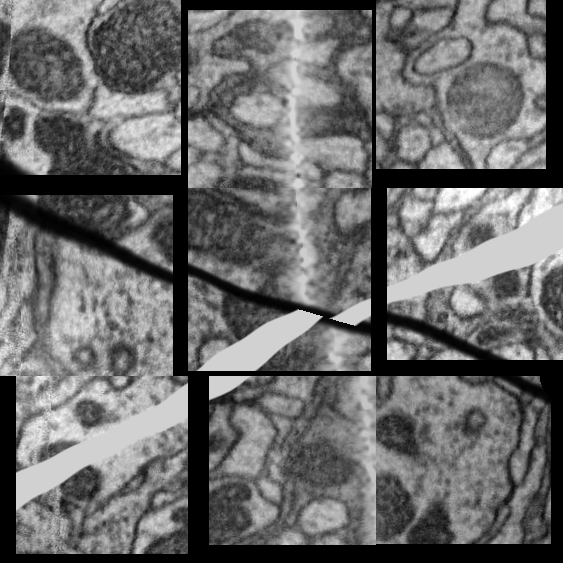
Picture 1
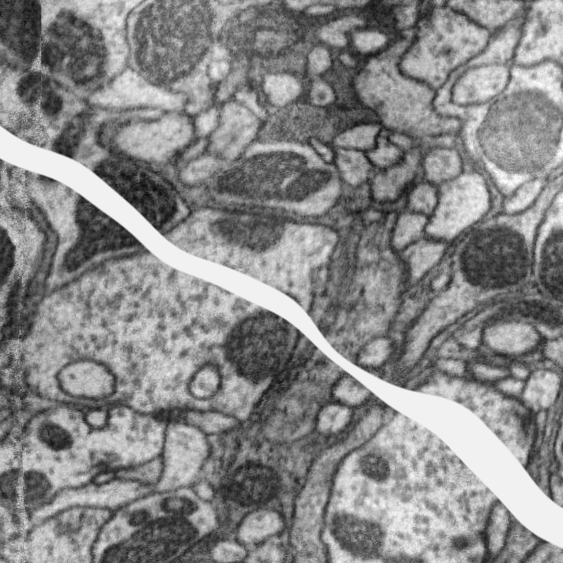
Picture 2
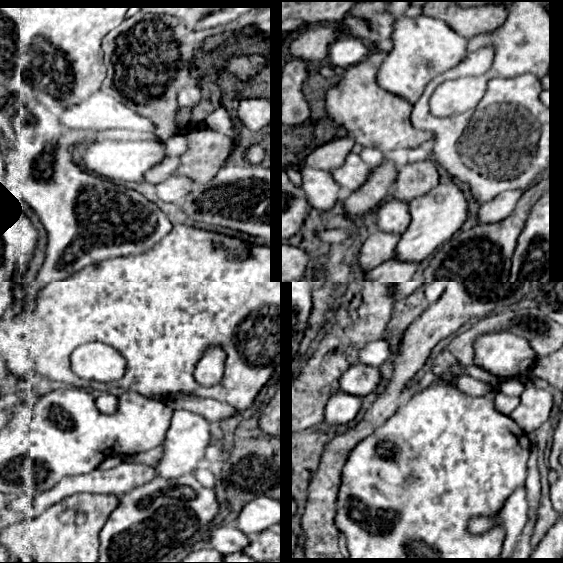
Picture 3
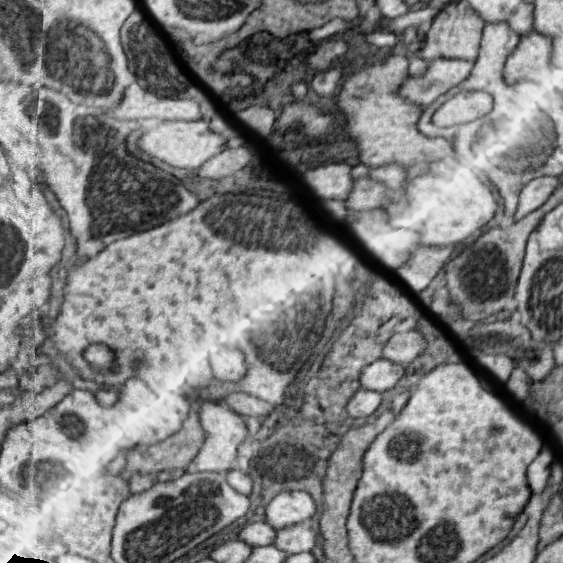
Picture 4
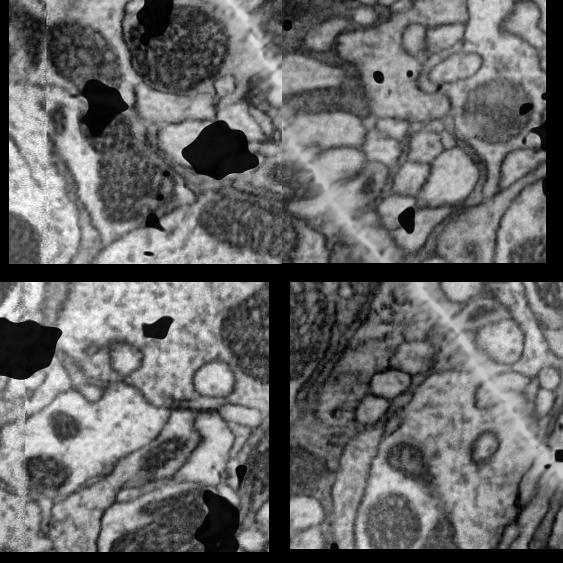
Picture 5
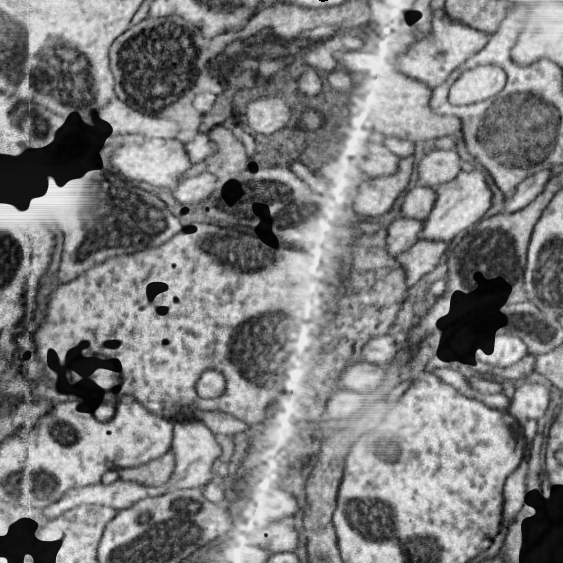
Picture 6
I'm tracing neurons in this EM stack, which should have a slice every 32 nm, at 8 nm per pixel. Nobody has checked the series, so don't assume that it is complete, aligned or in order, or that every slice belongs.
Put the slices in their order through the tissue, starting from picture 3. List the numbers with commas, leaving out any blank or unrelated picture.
3, 2, 6, 4, 1, 5

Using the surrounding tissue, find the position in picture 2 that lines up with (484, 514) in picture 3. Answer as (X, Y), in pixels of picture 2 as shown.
(465, 533)

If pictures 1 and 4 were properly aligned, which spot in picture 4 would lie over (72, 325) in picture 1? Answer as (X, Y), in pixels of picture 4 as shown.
(87, 325)

